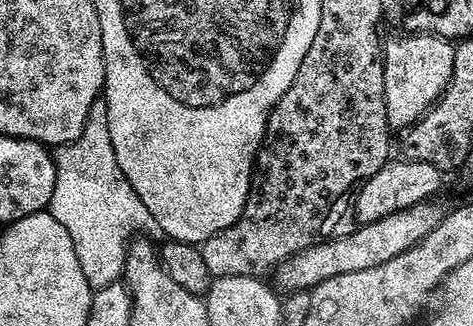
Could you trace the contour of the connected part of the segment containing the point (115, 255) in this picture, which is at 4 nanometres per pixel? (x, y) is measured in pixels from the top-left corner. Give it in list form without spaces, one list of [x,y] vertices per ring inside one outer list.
[[[104,97],[97,98],[91,106],[87,124],[80,136],[56,147],[54,158],[55,189],[47,207],[48,212],[70,233],[75,256],[88,286],[93,291],[105,288],[122,277],[131,239],[136,234],[156,235],[160,226],[119,168],[111,145]]]

